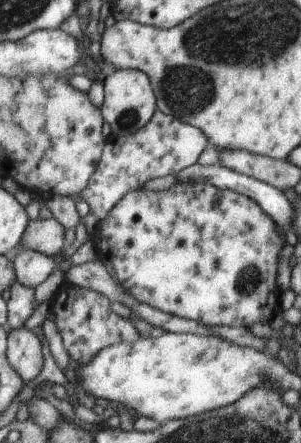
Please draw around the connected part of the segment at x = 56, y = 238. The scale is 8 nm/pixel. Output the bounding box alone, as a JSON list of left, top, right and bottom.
[18,218,64,258]

